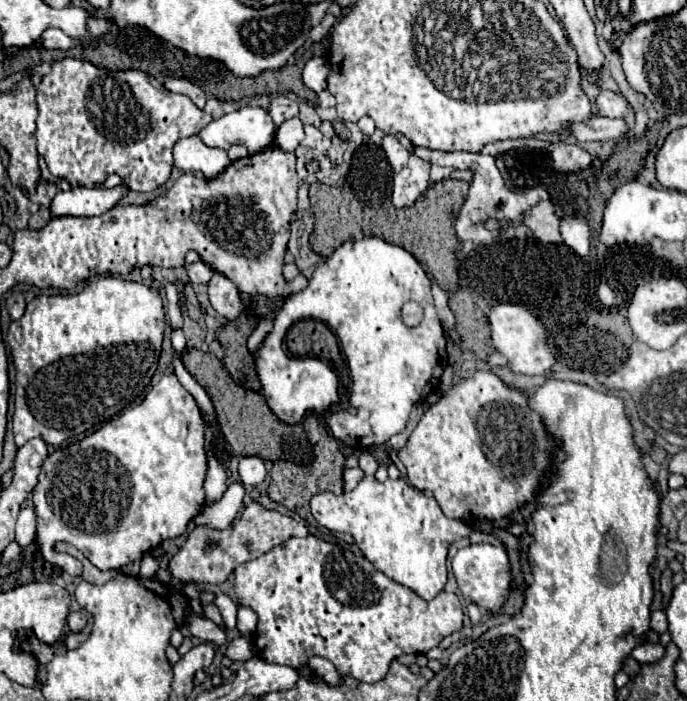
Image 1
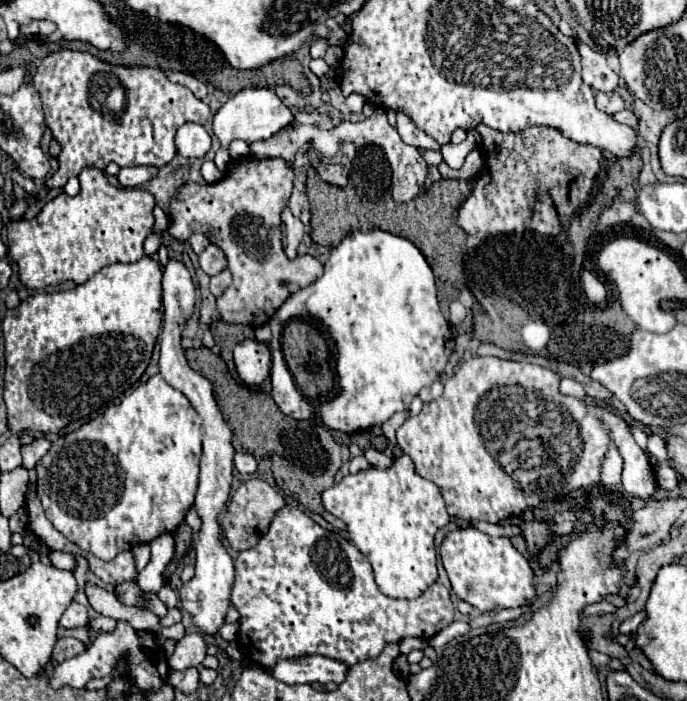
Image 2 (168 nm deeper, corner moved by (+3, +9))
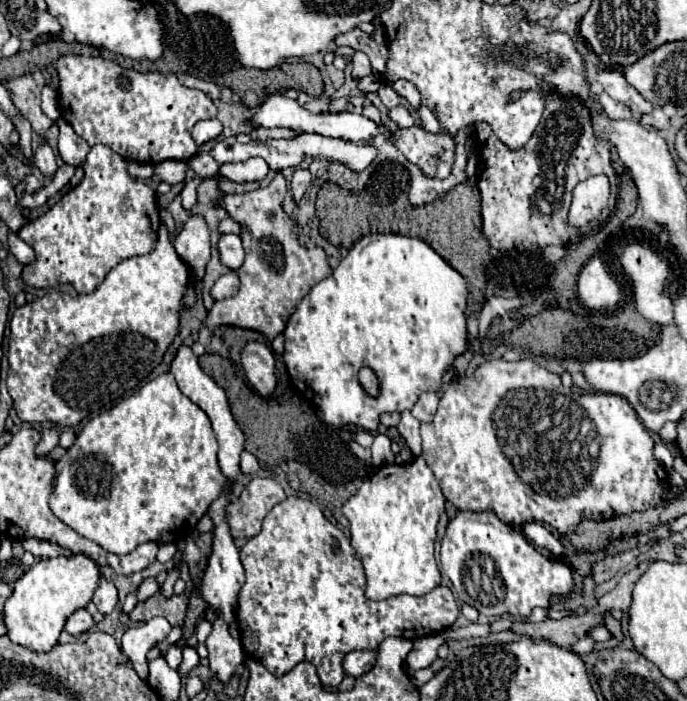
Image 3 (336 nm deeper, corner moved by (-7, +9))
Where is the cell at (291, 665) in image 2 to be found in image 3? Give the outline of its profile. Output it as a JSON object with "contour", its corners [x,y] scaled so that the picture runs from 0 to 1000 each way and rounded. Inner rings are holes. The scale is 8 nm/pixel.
{"contour":[[[512,929],[501,940],[501,960],[512,966],[524,966],[536,960],[544,946],[547,946],[547,932],[550,929]]]}

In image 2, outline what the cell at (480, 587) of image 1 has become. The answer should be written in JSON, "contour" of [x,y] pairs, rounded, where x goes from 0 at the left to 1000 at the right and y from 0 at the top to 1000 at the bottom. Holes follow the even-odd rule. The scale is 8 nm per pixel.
{"contour":[[[687,752],[667,755],[649,763],[640,795],[655,823],[658,843],[702,874],[725,866],[760,866],[763,857],[777,852],[777,817],[766,795],[757,792],[737,766],[713,766]]]}

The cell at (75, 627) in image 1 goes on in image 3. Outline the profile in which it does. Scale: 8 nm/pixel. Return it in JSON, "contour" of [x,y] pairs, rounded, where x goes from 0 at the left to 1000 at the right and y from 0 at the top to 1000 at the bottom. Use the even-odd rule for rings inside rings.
{"contour":[[[114,869],[111,874],[105,874],[105,877],[99,880],[93,897],[96,897],[102,906],[119,906],[119,903],[131,900],[134,894],[137,894],[137,886],[134,886],[131,874],[128,874],[125,869]]]}

